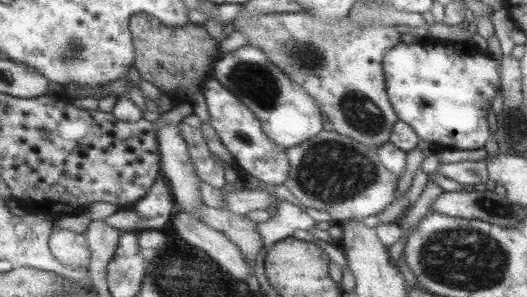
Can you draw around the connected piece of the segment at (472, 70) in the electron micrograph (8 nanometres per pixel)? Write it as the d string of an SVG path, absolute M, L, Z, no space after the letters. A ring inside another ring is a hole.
M432 37L414 44L398 42L384 56L385 83L389 101L398 119L406 122L420 140L448 149L476 150L488 140L486 112L492 100L500 97L499 60L493 56L468 52L463 43L450 43Z

